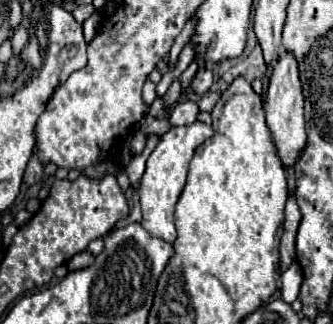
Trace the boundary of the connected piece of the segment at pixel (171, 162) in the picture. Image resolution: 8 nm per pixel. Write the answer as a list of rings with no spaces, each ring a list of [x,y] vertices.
[[[195,121],[191,125],[183,125],[183,127],[171,127],[165,135],[161,135],[157,147],[153,149],[153,153],[147,159],[147,169],[143,173],[141,179],[141,187],[139,187],[139,203],[141,203],[141,211],[143,211],[143,221],[141,225],[159,239],[165,239],[167,243],[173,243],[177,231],[175,231],[175,223],[173,223],[173,213],[175,213],[175,203],[185,187],[185,179],[187,179],[187,167],[189,161],[195,153],[195,149],[205,143],[205,139],[209,139],[213,135],[211,125],[205,125],[201,121]]]

